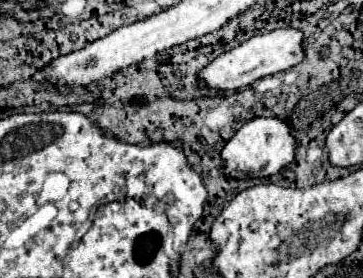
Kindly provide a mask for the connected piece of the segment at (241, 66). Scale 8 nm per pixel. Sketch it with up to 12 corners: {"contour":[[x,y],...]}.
{"contour":[[294,27],[256,35],[198,75],[240,89],[306,55]]}

